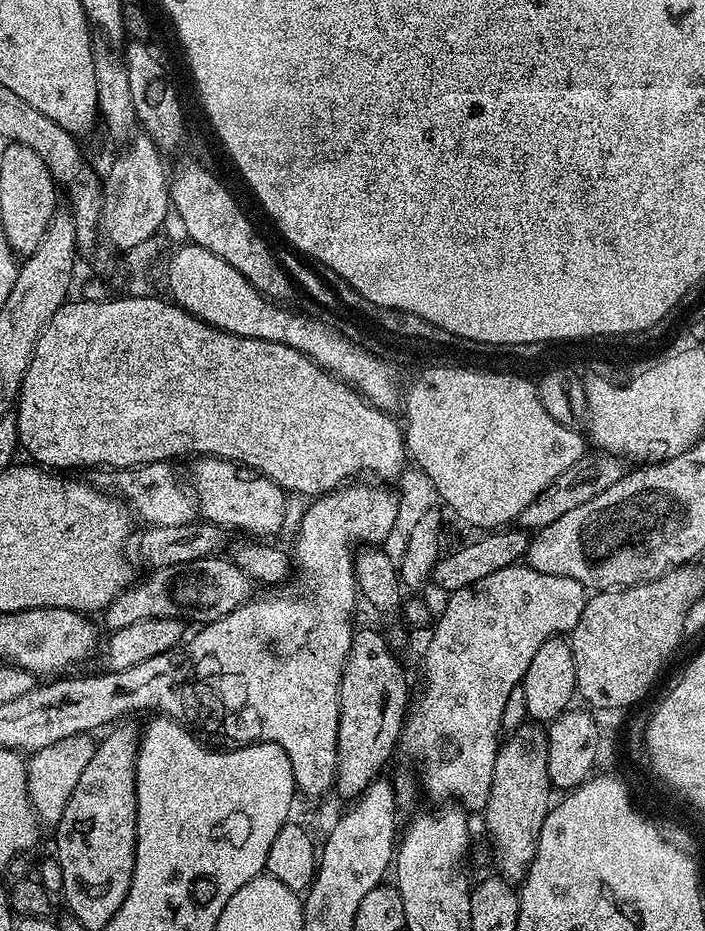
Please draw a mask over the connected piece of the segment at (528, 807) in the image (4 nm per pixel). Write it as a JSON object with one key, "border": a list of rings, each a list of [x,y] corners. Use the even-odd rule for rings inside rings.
{"border":[[[527,722],[501,743],[494,758],[494,782],[482,819],[496,847],[496,868],[509,882],[523,881],[538,846],[542,822],[554,803],[554,789],[548,769],[548,734],[539,723]]]}

